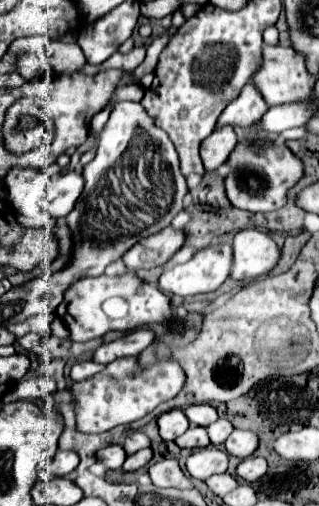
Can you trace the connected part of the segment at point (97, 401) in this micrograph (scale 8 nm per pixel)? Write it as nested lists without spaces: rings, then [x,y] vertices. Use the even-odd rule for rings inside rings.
[[[136,357],[116,359],[114,363],[106,365],[104,371],[70,387],[70,393],[74,397],[72,401],[76,413],[76,431],[104,433],[116,425],[142,419],[144,415],[152,413],[160,403],[176,397],[182,391],[184,381],[184,369],[176,361],[158,361],[152,367],[142,367]]]

